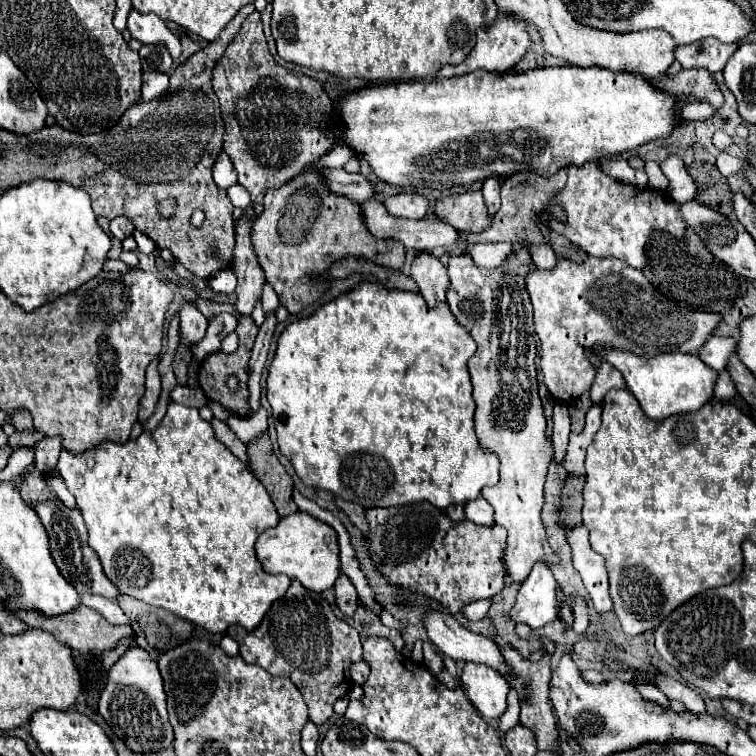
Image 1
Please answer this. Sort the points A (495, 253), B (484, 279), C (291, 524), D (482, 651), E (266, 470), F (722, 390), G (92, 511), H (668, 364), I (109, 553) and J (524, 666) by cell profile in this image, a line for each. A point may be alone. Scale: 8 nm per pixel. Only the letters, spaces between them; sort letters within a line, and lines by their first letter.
A
B
C
D
E
F
G I
H
J

